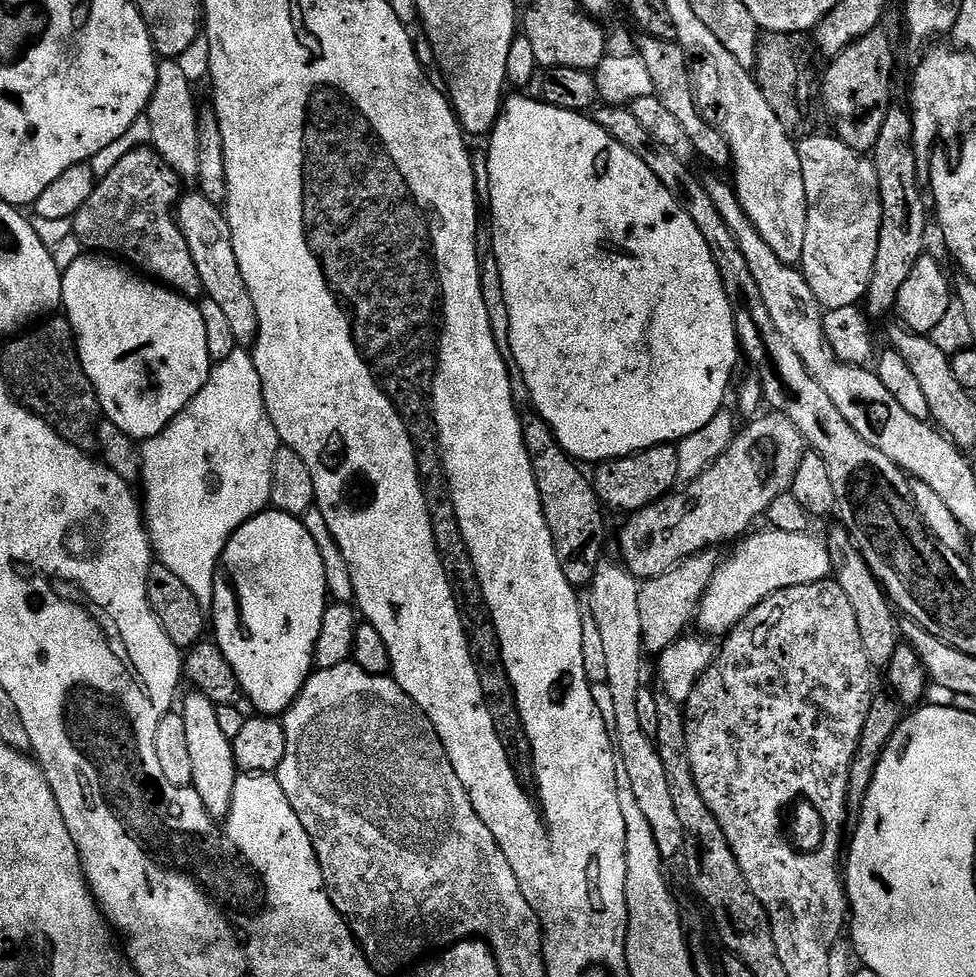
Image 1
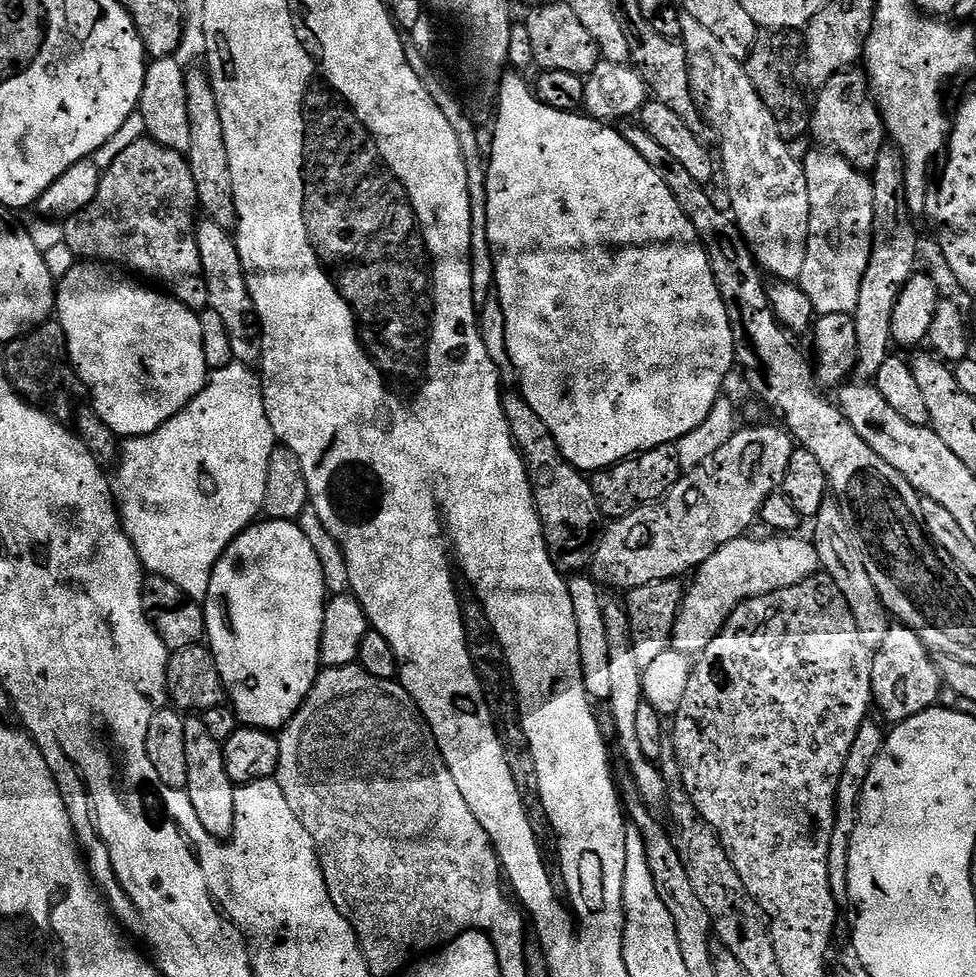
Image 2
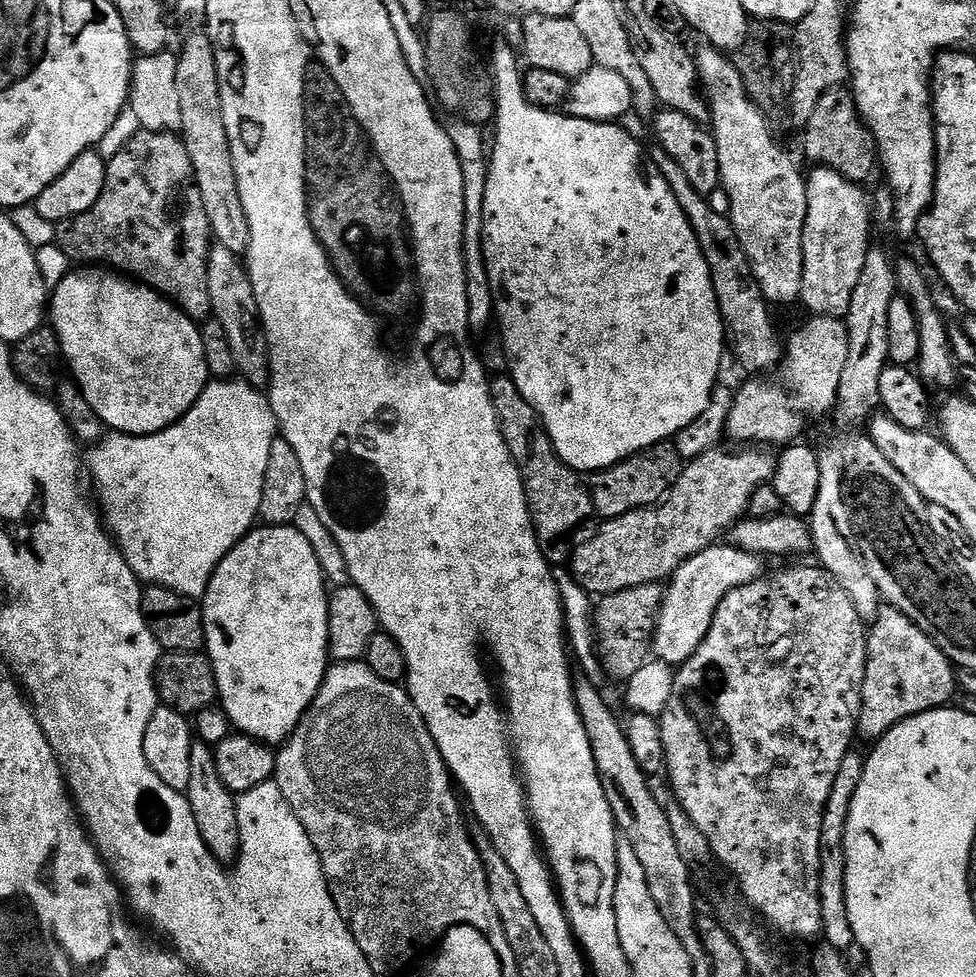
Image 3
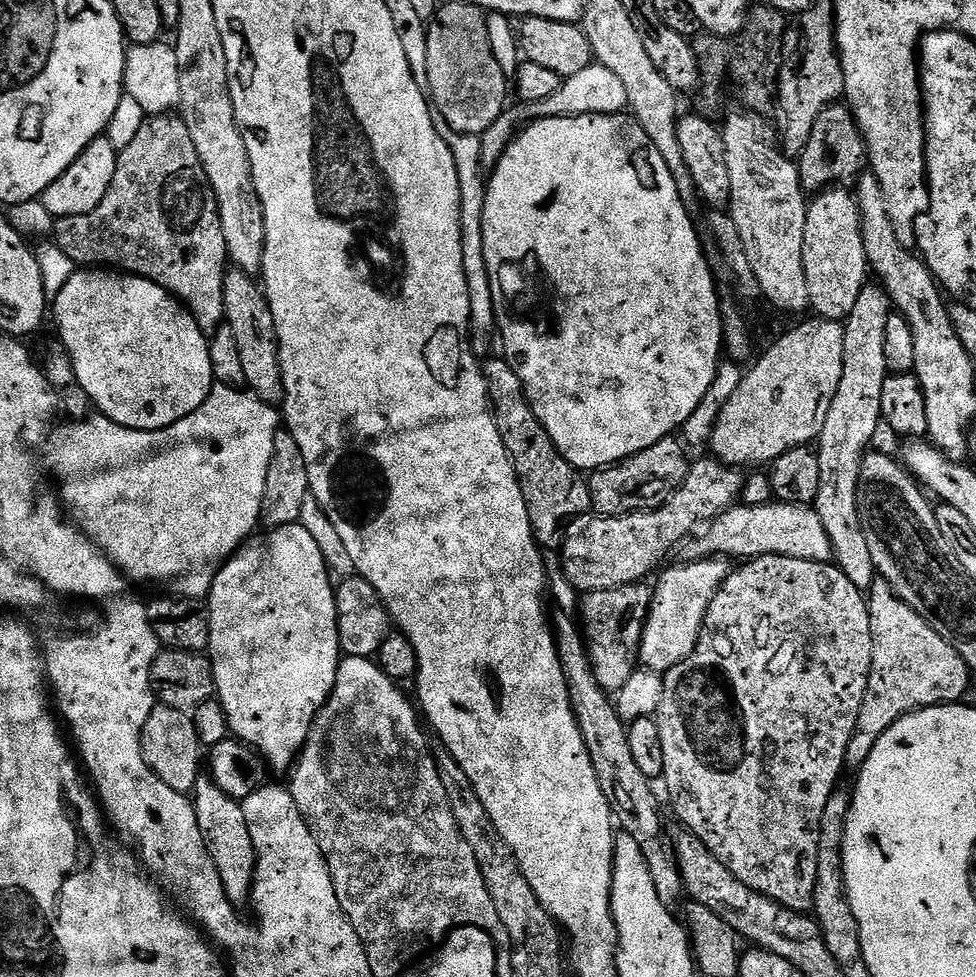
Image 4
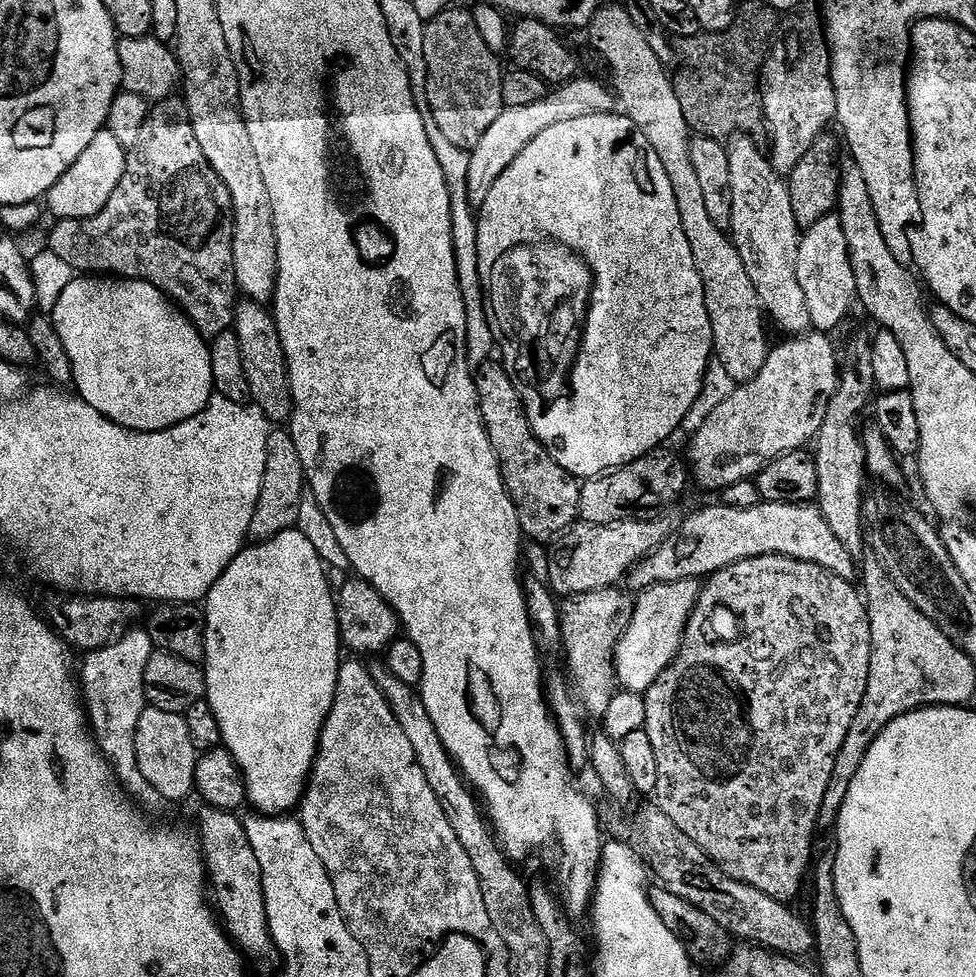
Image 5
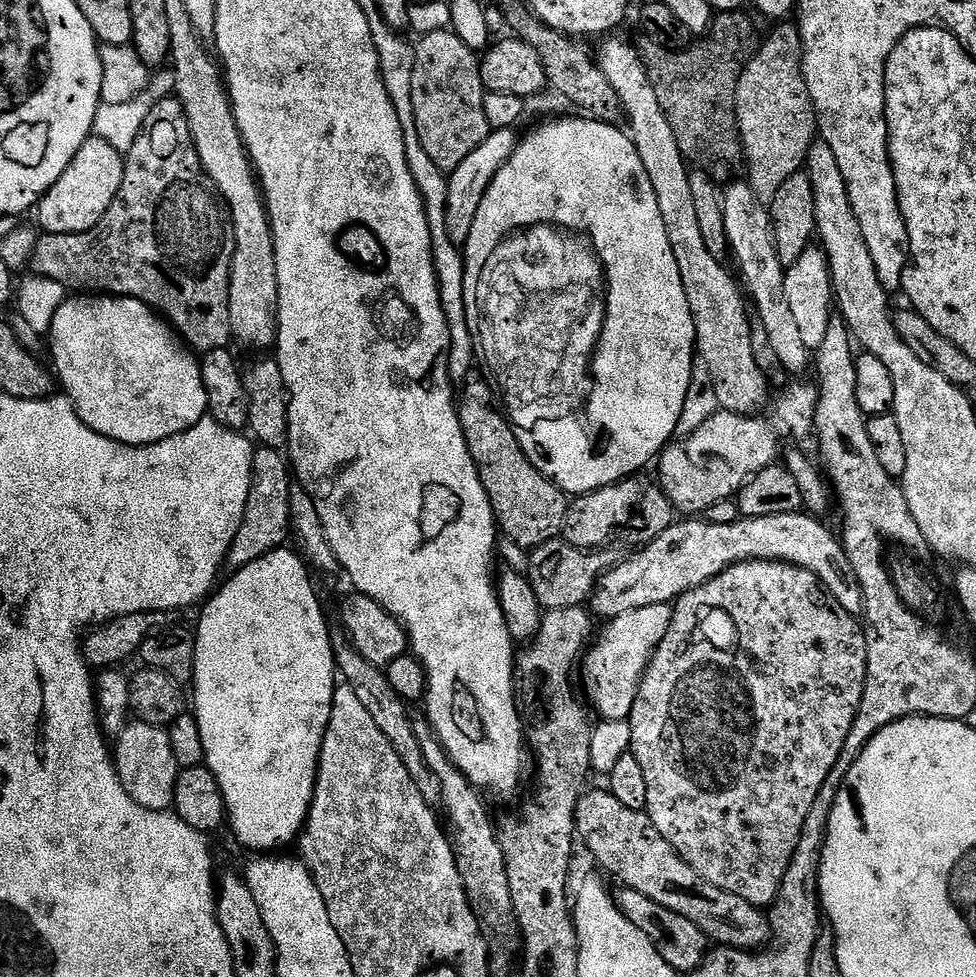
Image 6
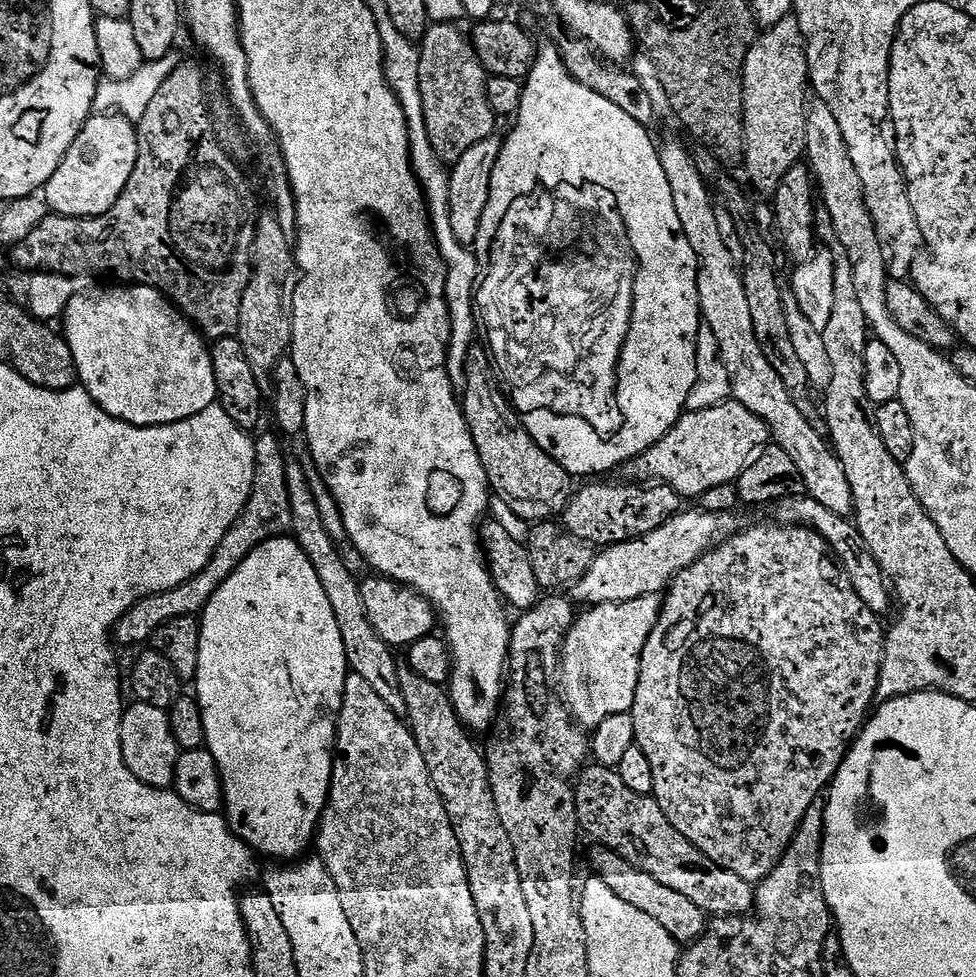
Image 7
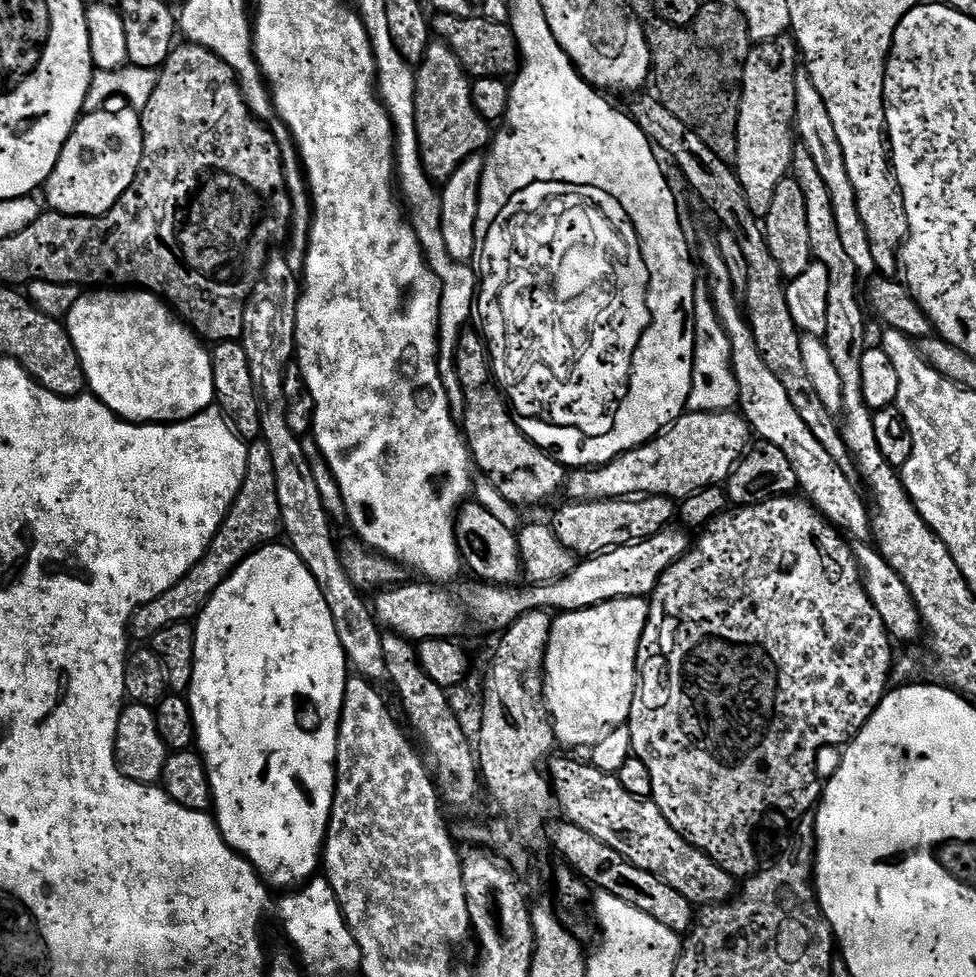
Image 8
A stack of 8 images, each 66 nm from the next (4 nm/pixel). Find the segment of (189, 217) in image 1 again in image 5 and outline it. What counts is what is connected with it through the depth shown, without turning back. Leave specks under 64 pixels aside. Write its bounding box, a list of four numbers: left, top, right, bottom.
[234,298,292,426]

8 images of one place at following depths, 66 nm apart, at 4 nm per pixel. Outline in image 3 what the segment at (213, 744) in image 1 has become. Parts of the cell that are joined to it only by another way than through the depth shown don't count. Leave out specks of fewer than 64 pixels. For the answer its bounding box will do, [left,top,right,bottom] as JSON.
[186,742,242,861]

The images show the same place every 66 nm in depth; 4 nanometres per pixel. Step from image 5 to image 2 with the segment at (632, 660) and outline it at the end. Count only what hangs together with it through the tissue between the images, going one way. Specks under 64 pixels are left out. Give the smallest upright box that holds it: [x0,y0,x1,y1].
[671,534,821,657]

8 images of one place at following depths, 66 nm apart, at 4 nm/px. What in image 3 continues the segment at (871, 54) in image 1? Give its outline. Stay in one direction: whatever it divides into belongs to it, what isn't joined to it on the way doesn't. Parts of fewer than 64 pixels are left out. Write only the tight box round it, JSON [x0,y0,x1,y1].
[803,86,878,182]

